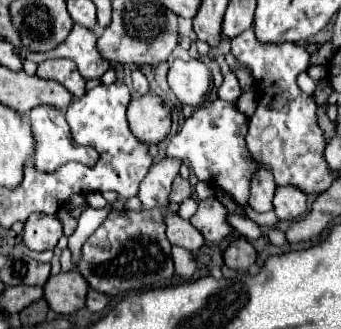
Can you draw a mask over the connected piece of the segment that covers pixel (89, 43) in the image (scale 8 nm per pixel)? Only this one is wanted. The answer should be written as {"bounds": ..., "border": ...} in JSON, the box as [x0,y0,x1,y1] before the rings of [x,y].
{"bounds":[28,25,110,79],"border":[[[74,25],[70,35],[66,37],[66,41],[60,43],[54,51],[46,51],[42,55],[28,53],[28,59],[32,59],[34,63],[42,63],[46,59],[66,57],[78,65],[78,71],[84,79],[98,79],[110,69],[110,63],[106,59],[102,59],[102,55],[98,55],[96,41],[98,41],[98,37],[94,35],[94,31]]]}

